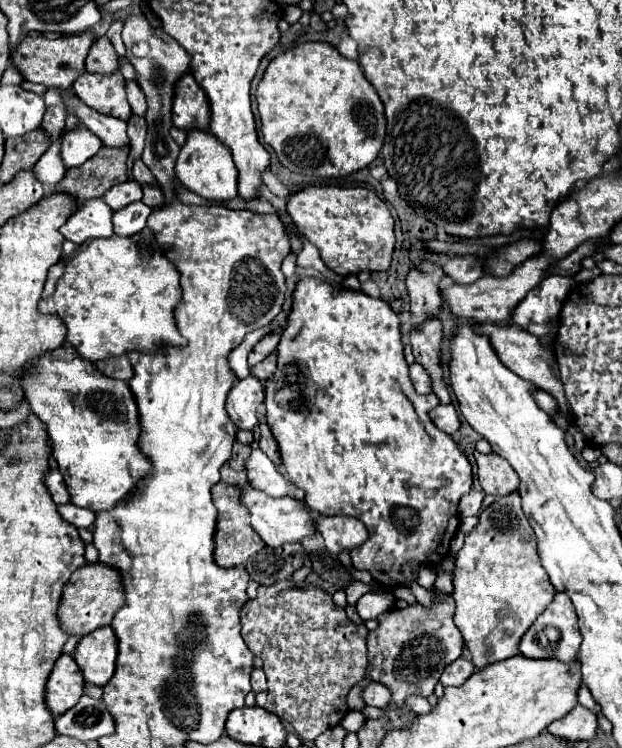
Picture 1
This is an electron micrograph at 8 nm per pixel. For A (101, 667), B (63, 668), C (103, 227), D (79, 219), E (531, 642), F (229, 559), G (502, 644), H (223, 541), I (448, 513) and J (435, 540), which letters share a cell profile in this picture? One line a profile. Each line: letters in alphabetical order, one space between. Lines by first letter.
A
B
C D
E
F H
G
I J

